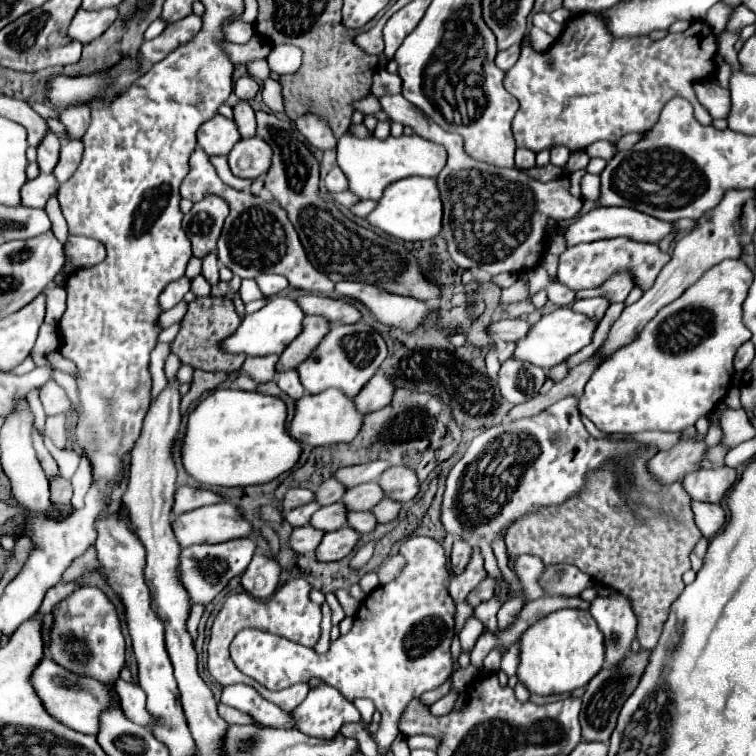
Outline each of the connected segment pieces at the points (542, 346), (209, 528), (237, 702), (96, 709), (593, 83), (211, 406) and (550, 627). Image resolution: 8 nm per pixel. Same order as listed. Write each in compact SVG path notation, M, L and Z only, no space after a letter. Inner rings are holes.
M557 308L555 312L543 316L527 334L527 338L517 342L517 348L513 352L513 356L517 360L527 360L531 364L541 366L543 370L553 368L559 362L565 362L569 356L573 356L575 352L579 352L581 348L585 348L585 344L591 344L591 336L595 334L595 324L599 324L599 320L587 318L583 314L573 312L571 308Z
M229 502L203 506L173 518L173 532L183 548L191 544L219 544L247 538L251 530L251 522Z
M233 684L233 686L223 688L221 702L253 716L253 720L257 720L265 726L273 726L273 728L291 728L293 726L291 716L287 712L283 712L279 706L265 700L255 688L247 686L247 684Z
M45 658L33 674L33 686L41 696L47 712L81 734L97 734L101 712L119 704L119 696L111 694L111 688L107 684L101 680L91 680L91 676L75 676L73 672L67 672L63 666L55 664L51 658Z
M603 10L581 12L567 20L561 36L547 54L535 52L529 44L521 44L519 60L505 72L507 92L519 100L519 110L513 118L513 136L517 148L539 152L557 144L569 150L587 148L597 140L619 140L627 132L647 132L659 118L661 108L675 96L687 98L695 108L695 118L701 124L711 124L713 118L707 108L697 100L693 86L697 82L711 80L717 72L717 34L705 20L693 20L685 32L667 34L663 40L651 40L649 36L615 38L603 18ZM553 58L553 66L547 68L545 60Z
M219 388L189 414L187 422L183 466L207 486L265 484L291 472L301 456L301 442L287 430L287 404L277 396Z
M559 610L535 622L521 634L521 664L517 678L535 694L561 694L587 686L603 668L605 644L589 610Z

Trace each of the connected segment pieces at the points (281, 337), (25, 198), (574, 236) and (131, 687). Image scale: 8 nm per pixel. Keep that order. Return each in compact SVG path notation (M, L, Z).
M275 296L265 308L261 308L255 314L249 314L241 322L237 332L221 344L221 348L227 352L243 352L247 356L279 354L279 352L283 352L283 348L287 348L287 344L291 344L291 340L295 340L295 336L299 336L299 332L303 330L303 318L305 318L305 314L301 312L301 308L295 300Z
M39 174L35 180L27 180L21 188L21 204L33 208L45 208L51 194L57 194L57 180L51 174Z
M595 208L591 212L587 212L585 216L581 216L571 224L564 235L567 247L573 247L581 242L595 242L595 240L603 240L603 238L631 238L635 242L645 242L645 244L659 244L665 236L669 236L671 232L675 232L675 224L673 222L665 222L665 220L657 220L653 216L645 216L639 210L633 208Z
M123 678L115 680L115 684L117 684L117 694L121 696L123 714L131 722L149 728L153 718L145 710L145 692L143 692L143 688L139 688L139 684L135 684L135 682L125 682Z

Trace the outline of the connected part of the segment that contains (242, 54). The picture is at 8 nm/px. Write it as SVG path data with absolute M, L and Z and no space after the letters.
M253 36L247 44L243 46L237 46L237 44L231 44L231 42L225 42L223 44L225 52L229 54L231 62L233 64L249 64L253 60L267 60L269 52L271 52L271 44L267 44L261 36Z

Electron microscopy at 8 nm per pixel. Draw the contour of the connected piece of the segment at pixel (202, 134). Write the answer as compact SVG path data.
M217 114L213 120L199 128L199 146L209 156L227 156L231 148L241 140L235 120Z

